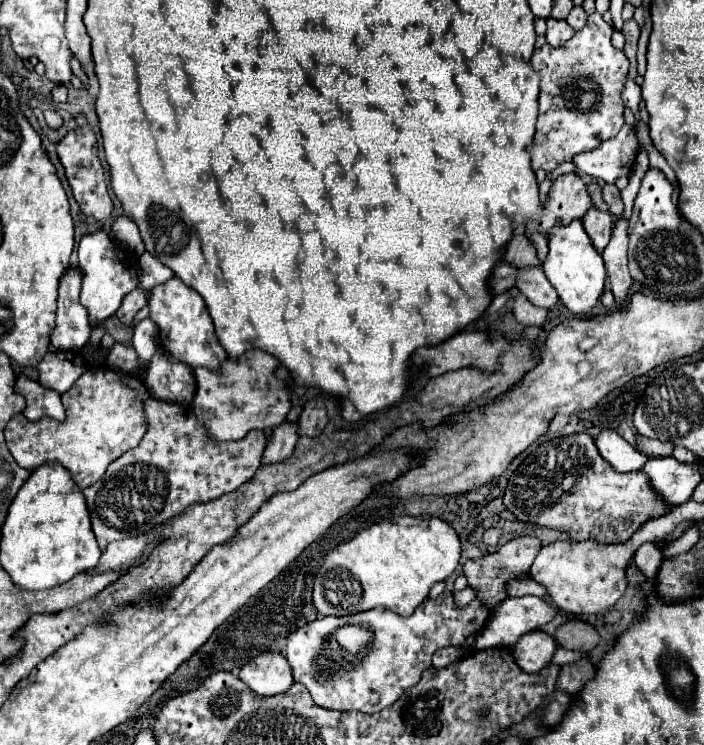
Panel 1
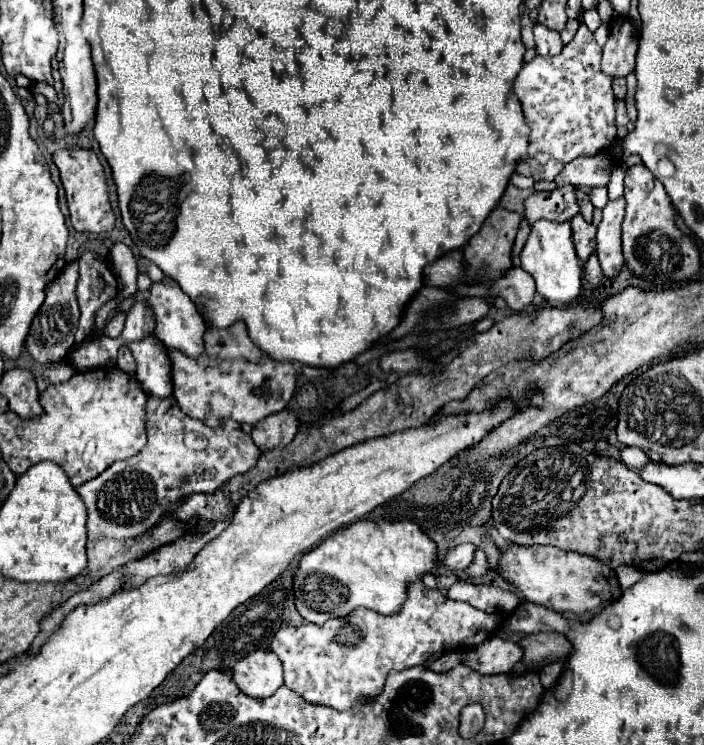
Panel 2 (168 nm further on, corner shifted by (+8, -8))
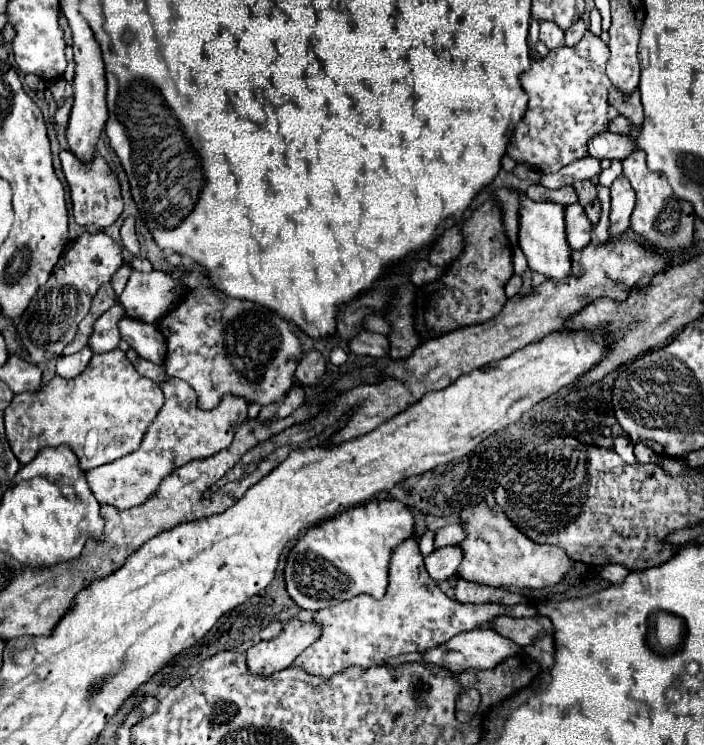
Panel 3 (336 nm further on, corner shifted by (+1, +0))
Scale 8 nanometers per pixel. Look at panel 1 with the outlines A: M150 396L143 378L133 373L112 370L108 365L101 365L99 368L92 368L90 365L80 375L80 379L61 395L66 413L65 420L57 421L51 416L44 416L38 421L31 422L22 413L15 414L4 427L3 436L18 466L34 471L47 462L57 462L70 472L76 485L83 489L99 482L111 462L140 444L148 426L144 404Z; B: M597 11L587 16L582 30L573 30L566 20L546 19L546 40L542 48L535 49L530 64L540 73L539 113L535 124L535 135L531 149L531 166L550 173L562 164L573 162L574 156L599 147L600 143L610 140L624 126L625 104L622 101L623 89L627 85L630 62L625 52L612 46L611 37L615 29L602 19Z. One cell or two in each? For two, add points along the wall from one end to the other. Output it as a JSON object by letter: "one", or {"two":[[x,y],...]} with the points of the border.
{"A":"one","B":{"two":[[575,31],[558,47],[547,43]]}}

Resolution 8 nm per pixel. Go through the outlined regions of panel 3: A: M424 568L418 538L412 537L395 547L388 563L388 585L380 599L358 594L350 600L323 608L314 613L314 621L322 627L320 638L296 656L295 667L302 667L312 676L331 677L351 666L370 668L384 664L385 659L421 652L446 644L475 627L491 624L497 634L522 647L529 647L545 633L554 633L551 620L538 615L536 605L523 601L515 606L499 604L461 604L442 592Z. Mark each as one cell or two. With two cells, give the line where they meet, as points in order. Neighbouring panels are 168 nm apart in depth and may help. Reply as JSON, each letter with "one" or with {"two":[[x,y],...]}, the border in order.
{"A":{"two":[[537,615],[516,617],[500,614],[496,615],[490,623]]}}

